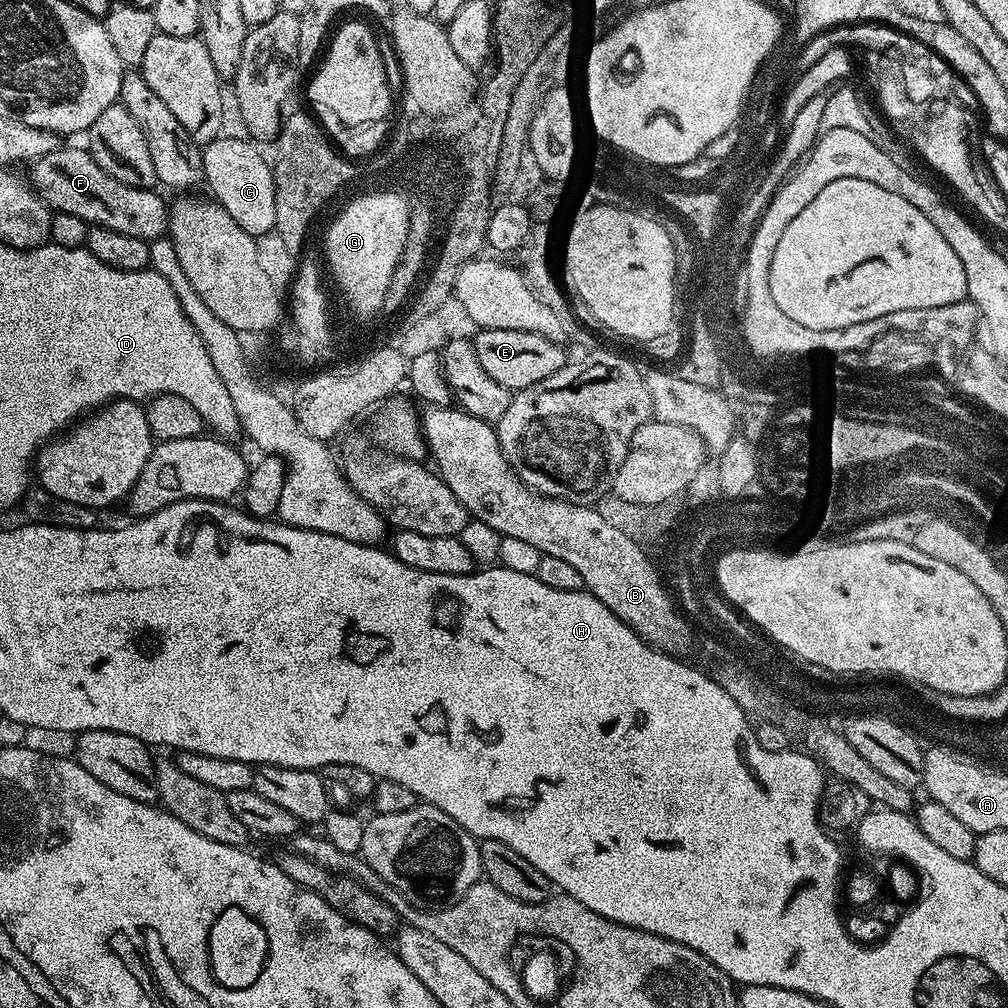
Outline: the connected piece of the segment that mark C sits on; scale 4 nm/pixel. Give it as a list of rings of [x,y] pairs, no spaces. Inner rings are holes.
[[[221,135],[211,140],[209,144],[203,145],[204,154],[204,178],[206,188],[213,192],[211,194],[217,204],[223,207],[231,218],[252,237],[260,237],[271,231],[275,224],[275,178],[273,176],[273,165],[270,160],[259,152],[257,145],[251,139],[239,140],[236,136]]]

